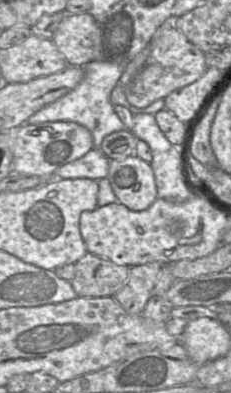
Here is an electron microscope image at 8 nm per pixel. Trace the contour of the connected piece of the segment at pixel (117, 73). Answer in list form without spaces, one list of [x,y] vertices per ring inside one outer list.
[[[92,61],[87,63],[84,69],[82,81],[72,91],[50,103],[34,113],[27,124],[39,124],[46,122],[74,122],[89,130],[93,138],[93,149],[99,149],[103,139],[117,131],[126,130],[123,122],[115,112],[110,100],[111,92],[119,84],[119,80],[125,71],[125,66],[116,63]]]

